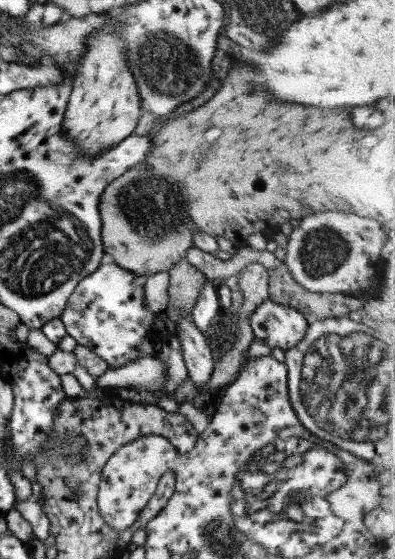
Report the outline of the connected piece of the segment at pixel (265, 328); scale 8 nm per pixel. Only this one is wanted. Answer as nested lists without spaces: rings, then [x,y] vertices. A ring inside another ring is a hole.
[[[270,299],[255,308],[249,317],[254,337],[284,352],[296,346],[306,334],[308,323],[305,316],[296,309],[279,305]]]

